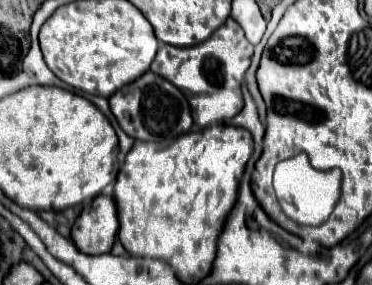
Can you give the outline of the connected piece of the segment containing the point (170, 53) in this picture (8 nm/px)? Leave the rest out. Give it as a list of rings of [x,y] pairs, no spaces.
[[[228,18],[208,40],[198,46],[176,48],[162,44],[150,70],[164,76],[186,94],[194,122],[200,128],[206,128],[210,124],[230,120],[242,110],[242,82],[250,66],[252,52],[254,46],[246,40],[242,28],[232,18]]]

